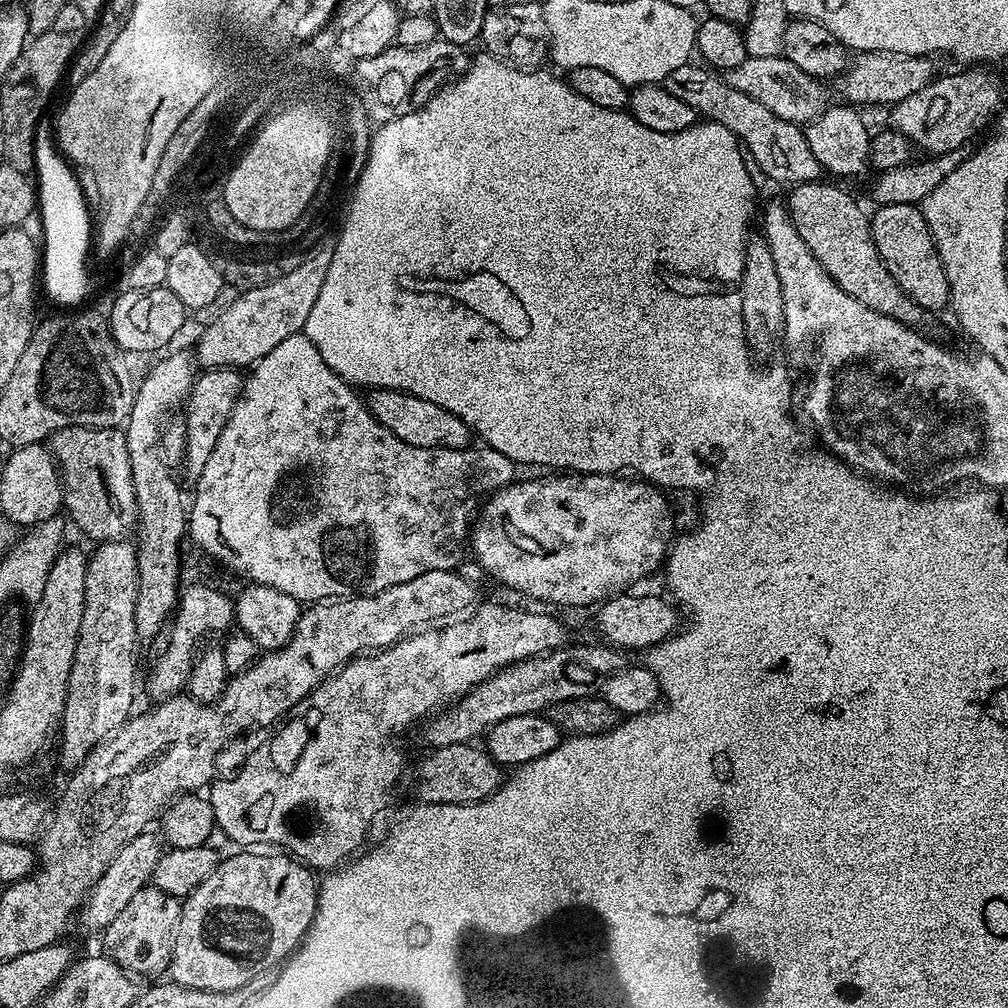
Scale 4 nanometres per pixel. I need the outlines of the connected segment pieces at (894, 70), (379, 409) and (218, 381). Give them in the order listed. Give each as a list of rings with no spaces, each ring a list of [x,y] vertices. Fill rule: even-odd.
[[[865,52],[857,55],[835,81],[836,88],[849,105],[888,104],[895,106],[902,98],[918,94],[922,86],[931,84],[937,75],[935,59],[932,56],[907,56],[897,52]]]
[[[373,388],[367,393],[366,403],[369,410],[372,411],[372,416],[378,418],[378,422],[382,422],[382,426],[386,426],[386,430],[398,434],[398,438],[402,438],[402,442],[410,442],[410,446],[458,450],[469,447],[473,443],[474,433],[471,428],[466,426],[466,422],[462,422],[462,418],[450,414],[450,410],[442,410],[442,406],[434,406],[434,402],[426,402],[426,398],[418,398],[409,392],[399,392],[389,388]]]
[[[210,368],[201,371],[192,381],[192,391],[186,397],[188,417],[183,417],[186,426],[186,452],[182,472],[195,482],[202,474],[202,466],[210,459],[214,445],[222,435],[222,430],[238,402],[240,392],[244,388],[244,376],[235,368]]]

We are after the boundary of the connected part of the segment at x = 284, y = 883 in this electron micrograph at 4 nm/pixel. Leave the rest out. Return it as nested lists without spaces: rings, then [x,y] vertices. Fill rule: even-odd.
[[[240,850],[237,856],[227,856],[225,855],[220,861],[220,865],[212,871],[210,876],[206,878],[199,886],[197,886],[189,896],[183,897],[180,906],[180,917],[178,918],[178,926],[176,927],[176,937],[174,938],[174,946],[172,947],[172,967],[170,969],[170,980],[171,983],[181,984],[182,986],[194,986],[194,990],[238,990],[238,986],[243,986],[244,983],[250,982],[250,978],[255,978],[257,974],[262,974],[263,972],[268,972],[272,968],[277,967],[281,962],[287,961],[288,957],[300,947],[301,940],[308,932],[308,927],[312,925],[312,919],[316,916],[316,897],[318,895],[318,880],[315,876],[313,869],[309,868],[307,864],[301,864],[299,860],[287,855],[287,854],[276,854],[280,856],[259,856],[259,851],[256,850]]]

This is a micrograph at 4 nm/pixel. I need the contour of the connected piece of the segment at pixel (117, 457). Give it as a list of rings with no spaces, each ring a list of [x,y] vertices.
[[[70,426],[58,430],[50,437],[50,451],[56,458],[62,477],[63,511],[67,519],[77,524],[92,542],[120,542],[128,531],[138,524],[134,478],[130,474],[130,450],[126,450],[126,438],[120,428],[87,428]]]

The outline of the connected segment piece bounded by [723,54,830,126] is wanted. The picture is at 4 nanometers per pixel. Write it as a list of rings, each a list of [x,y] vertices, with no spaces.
[[[747,56],[742,66],[734,66],[723,73],[724,81],[734,90],[742,90],[742,94],[750,94],[754,102],[762,102],[766,110],[774,110],[778,118],[786,118],[786,122],[807,126],[811,120],[817,120],[827,108],[830,107],[828,92],[823,88],[817,77],[806,74],[794,66],[783,56],[771,56],[770,58],[758,58]]]

